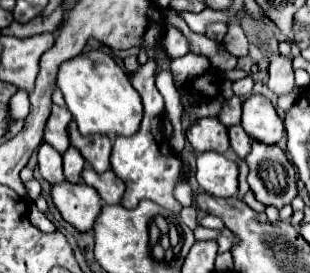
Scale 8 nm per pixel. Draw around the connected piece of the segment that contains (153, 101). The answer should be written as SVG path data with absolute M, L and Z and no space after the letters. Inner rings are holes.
M149 58L139 72L135 72L131 76L131 84L139 90L141 94L141 100L143 100L143 106L145 106L145 116L143 116L143 122L141 122L141 128L125 138L125 136L119 136L115 138L113 142L113 152L111 152L111 168L113 172L125 182L127 190L125 190L125 196L121 200L121 204L125 208L133 208L137 206L141 200L153 200L157 202L159 206L179 214L183 210L181 202L175 200L173 196L173 188L179 184L179 180L183 178L181 176L181 170L183 170L183 162L179 156L173 154L163 130L161 130L161 120L163 120L163 110L165 110L165 102L163 102L163 96L161 92L157 90L155 86L155 72L157 72L157 60L155 58Z

